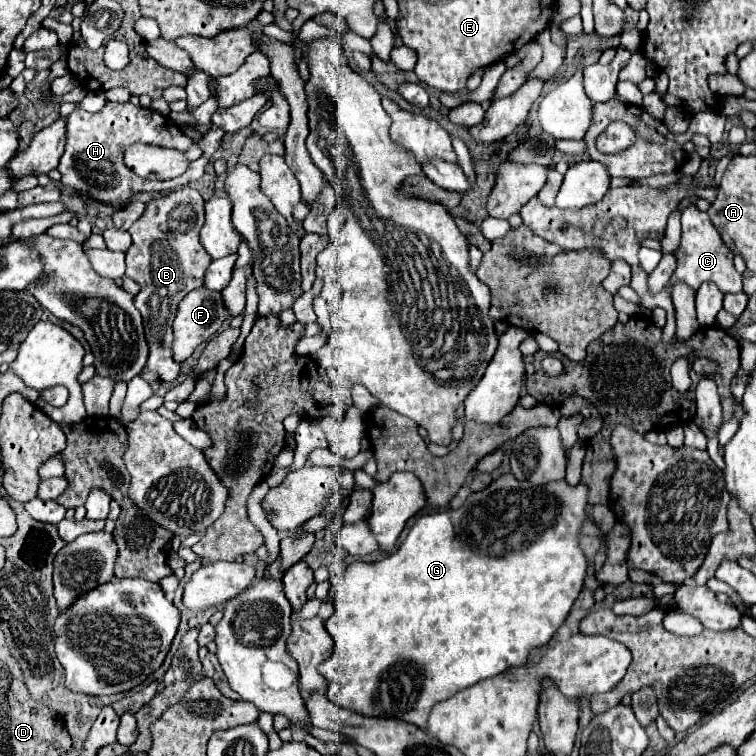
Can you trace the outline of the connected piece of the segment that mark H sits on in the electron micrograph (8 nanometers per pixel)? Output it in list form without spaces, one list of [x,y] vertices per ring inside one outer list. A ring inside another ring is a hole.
[[[106,102],[106,106],[92,114],[86,112],[82,108],[76,108],[70,116],[68,116],[68,142],[66,142],[66,152],[60,158],[58,170],[62,172],[62,184],[80,192],[88,192],[90,196],[94,196],[100,202],[108,202],[108,204],[122,204],[126,202],[134,192],[140,190],[172,190],[176,186],[184,186],[190,182],[196,182],[202,174],[206,164],[210,164],[212,154],[220,148],[222,140],[224,140],[224,130],[218,126],[212,126],[200,140],[192,140],[188,138],[174,122],[170,122],[168,118],[164,118],[162,114],[158,114],[152,108],[140,108],[134,106],[130,102]],[[132,144],[154,144],[154,146],[164,146],[164,148],[176,148],[176,150],[188,150],[194,144],[212,144],[208,146],[208,150],[204,150],[202,146],[202,156],[192,162],[192,166],[178,178],[172,180],[160,180],[160,182],[150,182],[144,180],[140,176],[134,176],[134,172],[122,162],[124,156],[124,148],[132,146]]]

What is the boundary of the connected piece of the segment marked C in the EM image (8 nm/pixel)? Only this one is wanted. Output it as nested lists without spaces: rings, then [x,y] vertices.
[[[694,202],[682,210],[682,242],[676,250],[676,270],[668,282],[668,292],[676,282],[686,282],[692,290],[698,290],[702,282],[714,282],[722,292],[742,292],[742,276],[734,270],[732,252],[718,236],[706,212],[700,212]]]

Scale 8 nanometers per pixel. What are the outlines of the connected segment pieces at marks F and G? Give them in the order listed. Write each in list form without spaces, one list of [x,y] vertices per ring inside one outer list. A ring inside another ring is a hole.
[[[204,286],[188,292],[186,298],[180,302],[178,314],[176,314],[176,320],[174,320],[174,344],[172,344],[174,360],[184,362],[186,358],[190,358],[192,352],[196,350],[196,346],[210,340],[210,336],[218,332],[218,328],[222,326],[222,322],[228,316],[230,314],[228,314],[228,308],[222,300],[222,292],[208,292]]]
[[[506,472],[506,474],[500,474],[496,480],[492,480],[488,488],[470,494],[458,510],[442,510],[442,512],[420,516],[414,522],[412,530],[408,532],[404,544],[386,560],[370,562],[370,564],[352,562],[346,568],[344,588],[338,592],[334,600],[334,612],[326,620],[326,628],[334,640],[332,656],[324,660],[324,664],[320,664],[320,674],[328,680],[326,696],[334,704],[364,716],[398,718],[398,720],[416,724],[418,728],[426,728],[426,718],[432,704],[446,700],[454,692],[460,692],[484,678],[498,676],[510,670],[512,666],[522,666],[528,658],[530,648],[550,642],[554,632],[566,620],[574,600],[578,598],[584,586],[584,578],[588,572],[588,558],[580,548],[580,536],[582,536],[582,526],[588,520],[586,508],[588,508],[588,486],[582,482],[578,482],[576,486],[570,486],[566,480],[556,480],[540,488],[532,488],[526,480],[516,480],[512,472]]]

